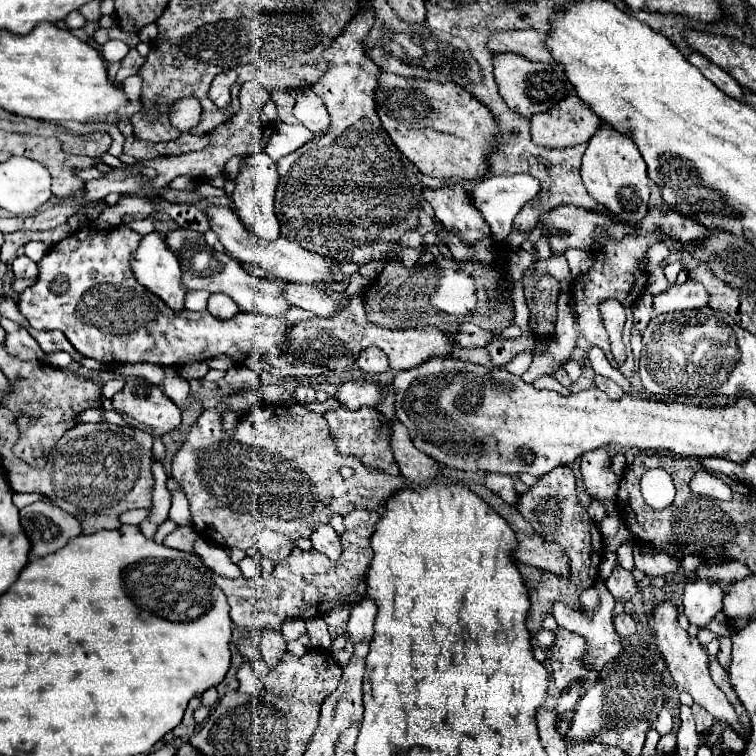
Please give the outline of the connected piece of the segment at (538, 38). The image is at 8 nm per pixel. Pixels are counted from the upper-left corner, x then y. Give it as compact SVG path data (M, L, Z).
M523 29L523 31L501 31L493 35L487 47L495 53L517 53L527 57L529 61L541 61L553 65L555 59L545 43L547 33L537 29Z

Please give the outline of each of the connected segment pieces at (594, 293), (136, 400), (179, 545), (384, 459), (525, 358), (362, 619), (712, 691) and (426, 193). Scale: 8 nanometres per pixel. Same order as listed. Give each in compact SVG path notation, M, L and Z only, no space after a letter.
M651 207L645 215L645 219L641 219L641 223L629 223L633 227L637 227L637 235L627 235L625 239L613 239L613 243L605 243L605 247L599 247L597 251L593 251L593 267L583 273L581 277L577 277L573 281L573 307L577 313L577 331L591 343L597 345L601 349L609 349L609 337L601 319L601 311L599 305L605 299L617 299L621 301L621 305L625 307L627 315L627 327L625 327L625 337L629 337L631 325L633 325L633 315L631 309L635 305L635 301L641 297L641 293L645 291L647 285L647 273L641 269L641 263L645 261L645 252L653 243L657 243L661 239L661 235L657 235L657 231L665 231L665 235L673 235L673 239L681 242L691 241L691 239L701 239L701 237L709 237L711 231L705 229L703 225L695 223L689 217L683 217L681 213L677 213L675 209L659 209L659 207Z
M145 379L127 381L125 387L123 387L119 393L113 395L111 401L113 401L113 409L115 409L117 413L127 413L129 417L133 417L133 419L137 419L137 421L141 421L141 423L153 427L154 443L152 454L157 461L164 465L166 449L161 441L161 437L163 433L171 431L173 427L177 427L177 425L181 423L181 411L179 411L179 407L165 395L165 391L163 391L161 387L151 385L151 383L145 381Z
M177 527L173 533L169 533L163 541L165 547L171 547L171 549L179 549L179 551L189 551L195 555L193 551L193 545L197 541L197 531L193 527Z
M361 407L357 411L349 411L349 409L331 409L327 413L323 413L323 417L327 419L329 425L329 433L335 441L337 451L345 453L345 455L355 455L359 457L365 465L371 465L375 469L381 469L389 475L399 475L399 465L391 453L389 441L391 441L391 421L385 419L385 415L381 415L381 411L373 409L373 407Z
M523 352L514 357L503 368L507 369L507 371L509 371L510 373L513 373L513 375L521 376L524 372L527 371L531 362L532 362L531 352Z
M363 597L363 601L359 601L351 607L351 617L349 617L349 623L347 623L347 631L349 631L349 635L355 643L363 641L363 639L365 641L373 639L375 615L377 615L377 605L369 597Z
M667 601L661 603L661 605L657 605L655 611L653 611L653 619L649 621L649 625L655 631L655 639L657 639L659 651L663 653L663 659L665 659L669 671L671 671L671 677L675 679L677 689L691 693L691 697L695 699L695 703L699 703L705 711L709 711L717 721L727 723L743 741L749 741L751 727L743 725L737 719L735 707L729 703L729 699L725 697L725 693L711 681L709 669L707 669L707 663L709 663L707 653L705 653L705 649L701 647L701 643L695 637L691 637L687 631L683 631L679 627L679 623L677 623L677 609L671 603L667 603Z
M451 183L439 189L423 189L423 197L435 209L435 217L445 225L447 231L457 235L465 243L475 243L489 237L489 223L481 219L481 211L469 203L469 191L463 185Z

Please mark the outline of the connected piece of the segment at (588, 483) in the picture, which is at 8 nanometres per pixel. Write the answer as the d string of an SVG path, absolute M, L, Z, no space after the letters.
M599 447L581 457L581 473L585 487L593 499L605 501L611 495L617 495L619 477L611 471L609 447Z

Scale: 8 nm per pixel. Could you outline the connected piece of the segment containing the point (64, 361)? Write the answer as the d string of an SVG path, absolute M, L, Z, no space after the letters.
M59 351L59 353L49 353L47 357L45 357L45 361L51 365L51 367L57 367L57 369L69 369L69 365L71 365L71 355L69 353L63 353L63 351Z

